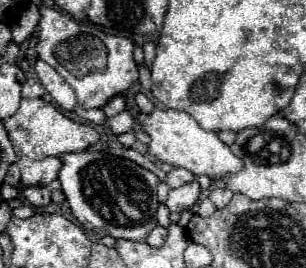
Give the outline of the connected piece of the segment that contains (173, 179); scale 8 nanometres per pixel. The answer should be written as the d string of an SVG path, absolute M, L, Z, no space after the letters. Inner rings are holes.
M174 167L174 169L168 173L166 183L174 189L174 187L180 187L180 185L184 185L184 183L188 183L188 181L194 181L194 179L196 179L196 175L194 175L194 173L190 173L188 169Z

